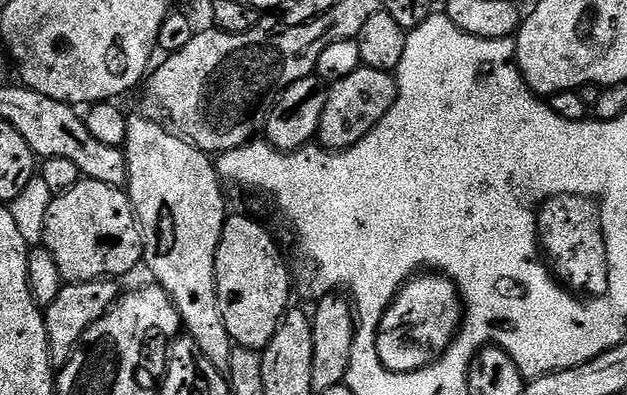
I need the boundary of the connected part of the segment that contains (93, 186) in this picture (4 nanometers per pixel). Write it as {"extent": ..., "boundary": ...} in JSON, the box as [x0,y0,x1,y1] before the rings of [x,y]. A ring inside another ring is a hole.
{"extent":[43,179,143,283],"boundary":[[[80,179],[69,191],[52,196],[49,215],[45,215],[43,245],[53,255],[53,259],[57,259],[57,267],[61,267],[61,275],[67,283],[120,279],[135,268],[140,268],[143,259],[143,236],[135,220],[135,208],[131,205],[130,197],[118,185],[86,179]]]}

